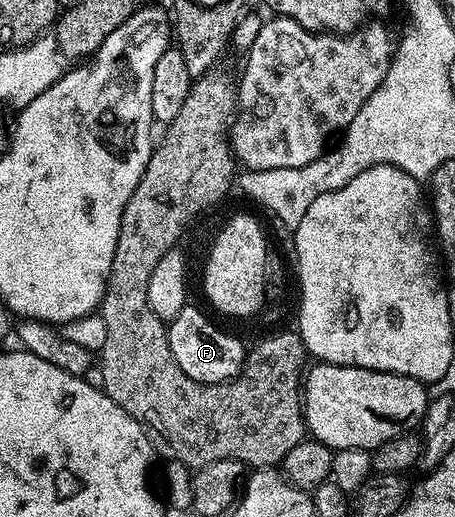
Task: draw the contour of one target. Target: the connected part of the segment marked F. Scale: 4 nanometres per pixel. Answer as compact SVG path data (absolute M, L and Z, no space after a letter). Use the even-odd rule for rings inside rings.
M188 305L177 313L175 319L167 323L169 349L173 353L173 361L181 365L181 373L185 377L193 377L198 383L228 383L236 379L242 371L245 362L245 347L235 335L222 331L215 323L207 320L203 311L198 311L194 305Z

